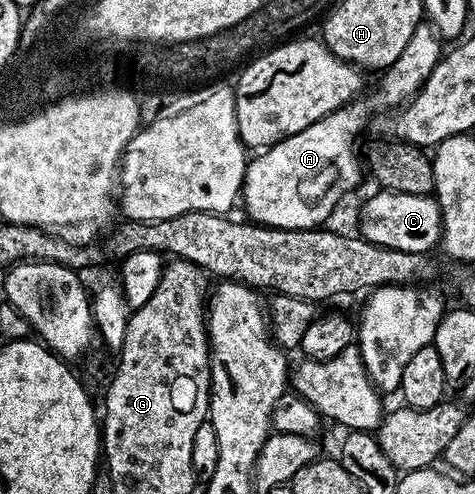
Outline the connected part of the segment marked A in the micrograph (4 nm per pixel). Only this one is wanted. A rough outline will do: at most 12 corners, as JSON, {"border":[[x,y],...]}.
{"border":[[429,22],[353,99],[249,160],[241,202],[321,228],[363,182],[354,135],[413,99],[444,54]]}

